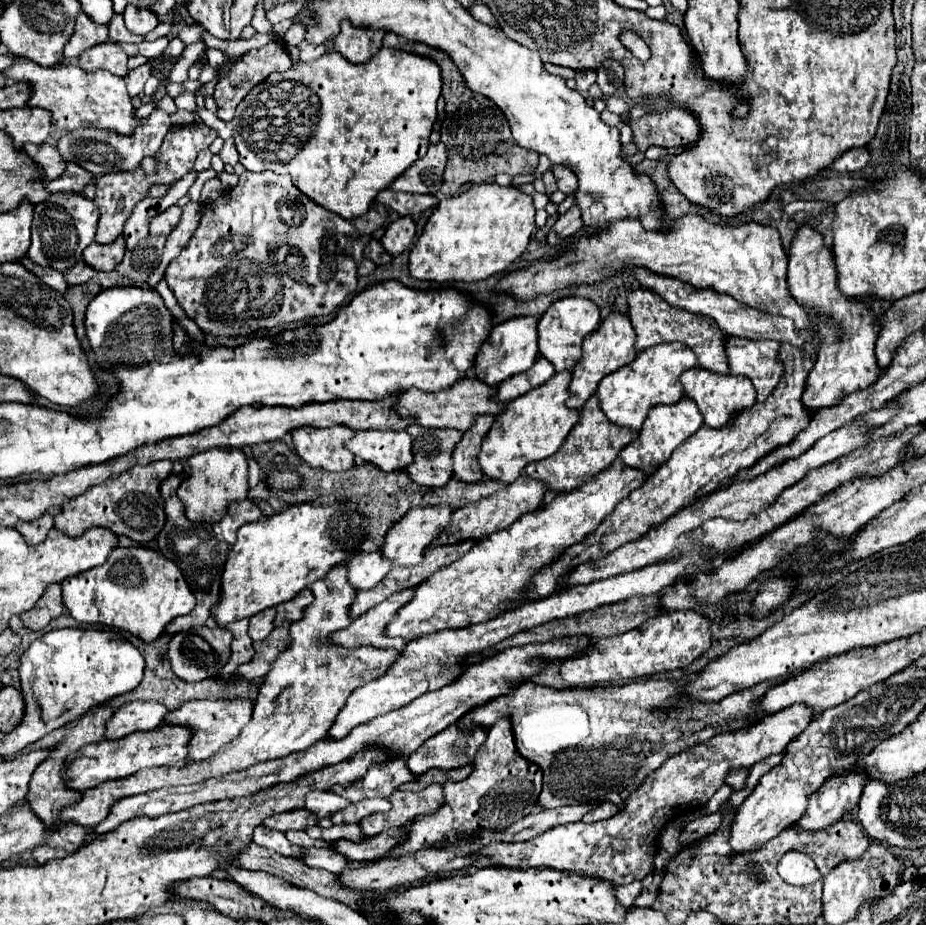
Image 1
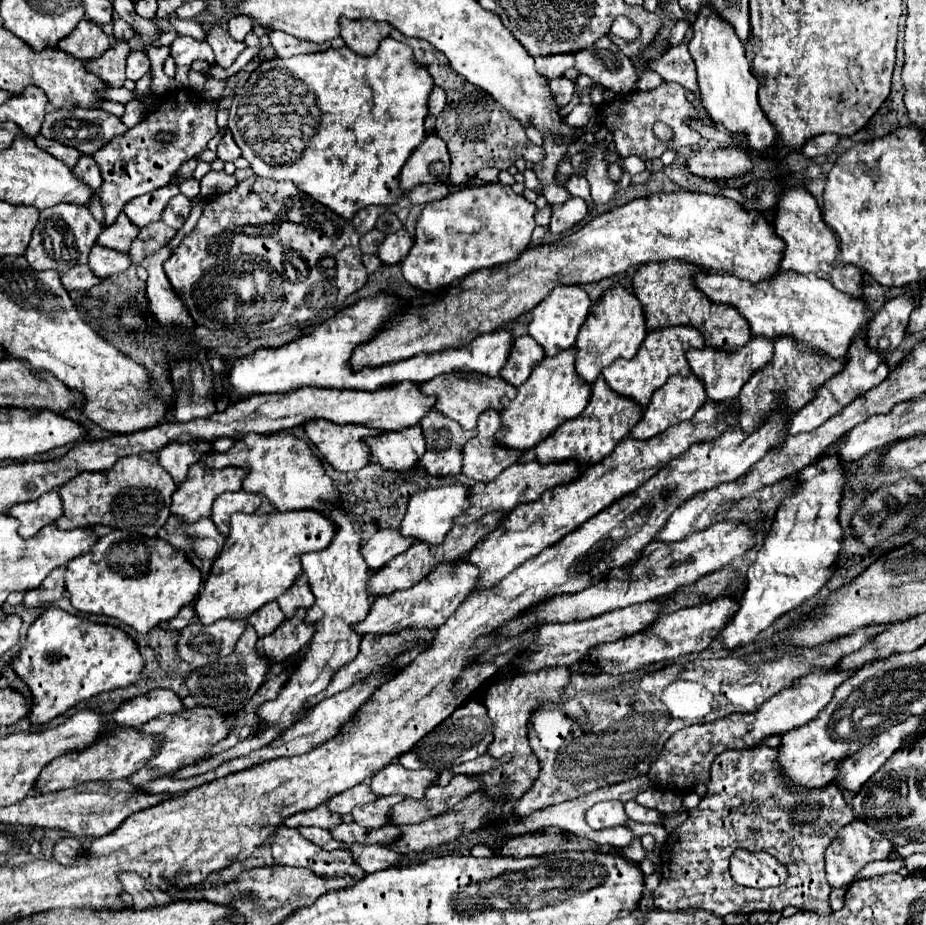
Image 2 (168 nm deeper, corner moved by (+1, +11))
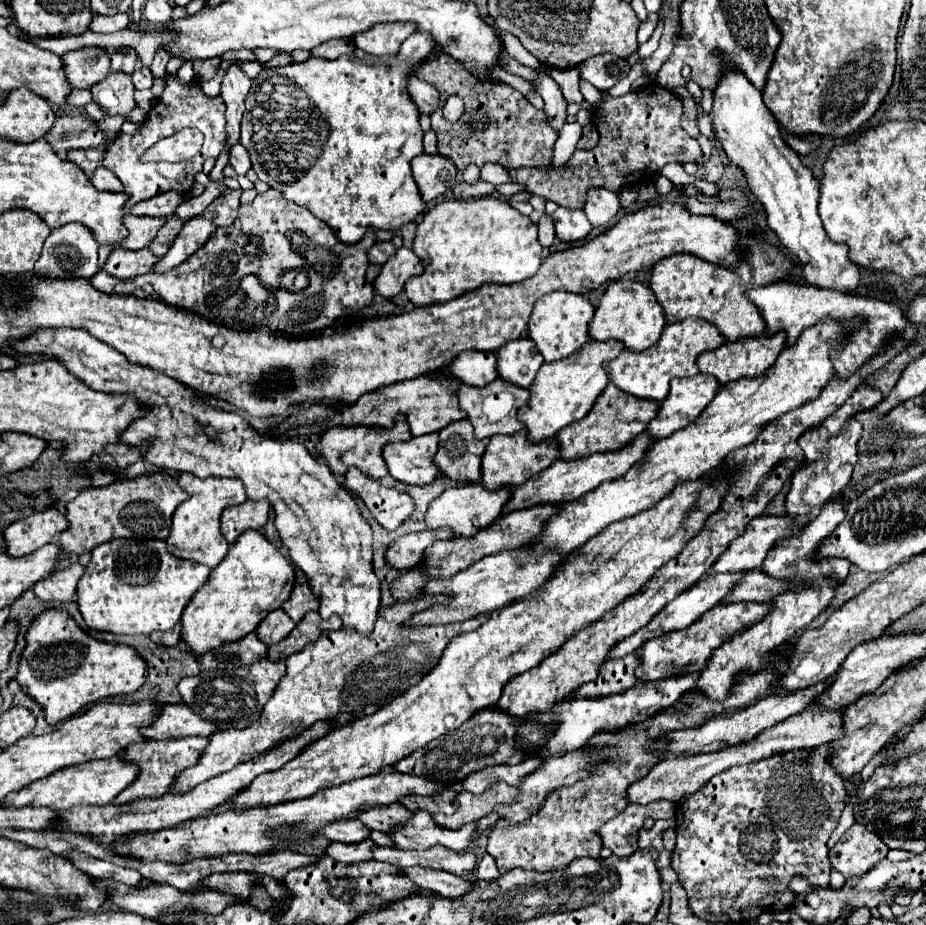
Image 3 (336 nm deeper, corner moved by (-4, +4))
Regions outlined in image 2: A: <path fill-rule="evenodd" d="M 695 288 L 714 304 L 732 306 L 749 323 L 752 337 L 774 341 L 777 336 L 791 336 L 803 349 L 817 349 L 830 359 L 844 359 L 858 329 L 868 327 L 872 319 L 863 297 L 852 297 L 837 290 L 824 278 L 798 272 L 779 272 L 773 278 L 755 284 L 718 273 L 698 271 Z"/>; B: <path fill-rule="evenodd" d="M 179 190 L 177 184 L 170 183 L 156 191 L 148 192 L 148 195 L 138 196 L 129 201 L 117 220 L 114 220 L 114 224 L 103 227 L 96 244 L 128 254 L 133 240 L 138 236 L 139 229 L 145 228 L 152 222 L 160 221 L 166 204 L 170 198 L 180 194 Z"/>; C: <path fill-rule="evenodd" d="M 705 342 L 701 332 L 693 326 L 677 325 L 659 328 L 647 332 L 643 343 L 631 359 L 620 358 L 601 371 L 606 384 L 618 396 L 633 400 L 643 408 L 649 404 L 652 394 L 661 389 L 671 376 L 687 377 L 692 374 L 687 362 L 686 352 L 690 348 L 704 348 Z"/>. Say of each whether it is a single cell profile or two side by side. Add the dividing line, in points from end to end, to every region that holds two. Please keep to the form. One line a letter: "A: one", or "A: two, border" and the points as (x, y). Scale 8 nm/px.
A: one
B: two, border (122, 210), (129, 220), (138, 229)
C: one

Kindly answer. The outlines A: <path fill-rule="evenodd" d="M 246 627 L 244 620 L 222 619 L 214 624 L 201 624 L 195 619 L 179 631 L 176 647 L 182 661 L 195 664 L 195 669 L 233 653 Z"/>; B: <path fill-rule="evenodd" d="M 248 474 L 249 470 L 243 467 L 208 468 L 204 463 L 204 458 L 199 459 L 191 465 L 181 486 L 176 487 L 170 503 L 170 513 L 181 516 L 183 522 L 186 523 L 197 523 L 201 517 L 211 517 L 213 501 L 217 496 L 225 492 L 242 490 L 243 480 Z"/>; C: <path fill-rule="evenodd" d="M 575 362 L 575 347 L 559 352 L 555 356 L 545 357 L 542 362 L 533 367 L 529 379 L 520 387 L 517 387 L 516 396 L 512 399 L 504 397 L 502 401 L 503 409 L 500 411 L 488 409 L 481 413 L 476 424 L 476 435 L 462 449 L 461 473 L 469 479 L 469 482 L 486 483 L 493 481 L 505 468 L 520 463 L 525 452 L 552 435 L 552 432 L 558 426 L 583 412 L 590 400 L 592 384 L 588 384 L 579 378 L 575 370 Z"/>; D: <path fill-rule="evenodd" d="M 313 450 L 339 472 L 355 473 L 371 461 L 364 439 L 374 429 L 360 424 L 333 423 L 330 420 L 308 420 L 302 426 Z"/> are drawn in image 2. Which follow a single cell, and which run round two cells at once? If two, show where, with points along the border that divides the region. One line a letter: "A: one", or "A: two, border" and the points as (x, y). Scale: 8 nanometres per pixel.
A: one
B: one
C: two, border (498, 411), (500, 427), (493, 435), (495, 443), (523, 453)
D: one

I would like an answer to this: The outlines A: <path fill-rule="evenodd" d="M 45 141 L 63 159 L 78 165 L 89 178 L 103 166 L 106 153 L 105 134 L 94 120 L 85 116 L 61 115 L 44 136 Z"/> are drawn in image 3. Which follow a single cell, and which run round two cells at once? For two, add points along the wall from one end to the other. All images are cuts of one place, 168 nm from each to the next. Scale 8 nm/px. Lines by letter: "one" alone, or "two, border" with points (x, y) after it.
A: two, border (104, 144), (70, 149), (60, 153)

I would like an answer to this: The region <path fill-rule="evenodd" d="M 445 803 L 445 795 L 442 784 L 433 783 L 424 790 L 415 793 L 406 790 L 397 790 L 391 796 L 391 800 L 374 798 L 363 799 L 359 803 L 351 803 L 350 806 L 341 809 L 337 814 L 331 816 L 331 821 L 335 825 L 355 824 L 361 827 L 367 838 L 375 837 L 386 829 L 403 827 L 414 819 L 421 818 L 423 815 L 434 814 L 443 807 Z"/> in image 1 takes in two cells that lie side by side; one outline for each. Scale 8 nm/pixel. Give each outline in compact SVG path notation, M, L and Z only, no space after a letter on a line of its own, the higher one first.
M433 783L418 793L399 789L391 796L391 802L391 811L369 815L359 823L367 838L438 812L445 803L443 785Z
M381 798L363 799L363 801L360 801L359 803L351 803L350 806L341 809L341 811L338 811L337 814L332 815L331 821L335 825L359 825L362 819L365 819L369 815L391 810L391 800Z

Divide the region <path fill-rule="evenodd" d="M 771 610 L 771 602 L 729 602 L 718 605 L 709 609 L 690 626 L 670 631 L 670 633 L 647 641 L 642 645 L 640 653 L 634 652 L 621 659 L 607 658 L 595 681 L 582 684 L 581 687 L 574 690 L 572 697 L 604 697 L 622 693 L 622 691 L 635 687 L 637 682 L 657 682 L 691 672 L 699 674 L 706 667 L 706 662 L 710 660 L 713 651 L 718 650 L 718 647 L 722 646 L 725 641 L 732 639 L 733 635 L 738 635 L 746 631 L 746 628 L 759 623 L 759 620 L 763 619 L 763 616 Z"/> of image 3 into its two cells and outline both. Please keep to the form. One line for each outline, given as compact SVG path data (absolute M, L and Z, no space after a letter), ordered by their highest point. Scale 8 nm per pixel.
M729 602L709 609L690 626L659 635L644 643L640 649L639 666L635 675L639 682L657 682L691 672L699 674L706 667L713 651L718 650L725 641L732 639L733 635L738 635L746 631L746 628L759 623L759 620L771 610L771 602Z
M639 653L626 655L621 659L609 659L602 664L595 681L582 684L574 690L572 697L596 698L616 693L622 693L631 687L635 687L639 679L635 672L639 666Z

